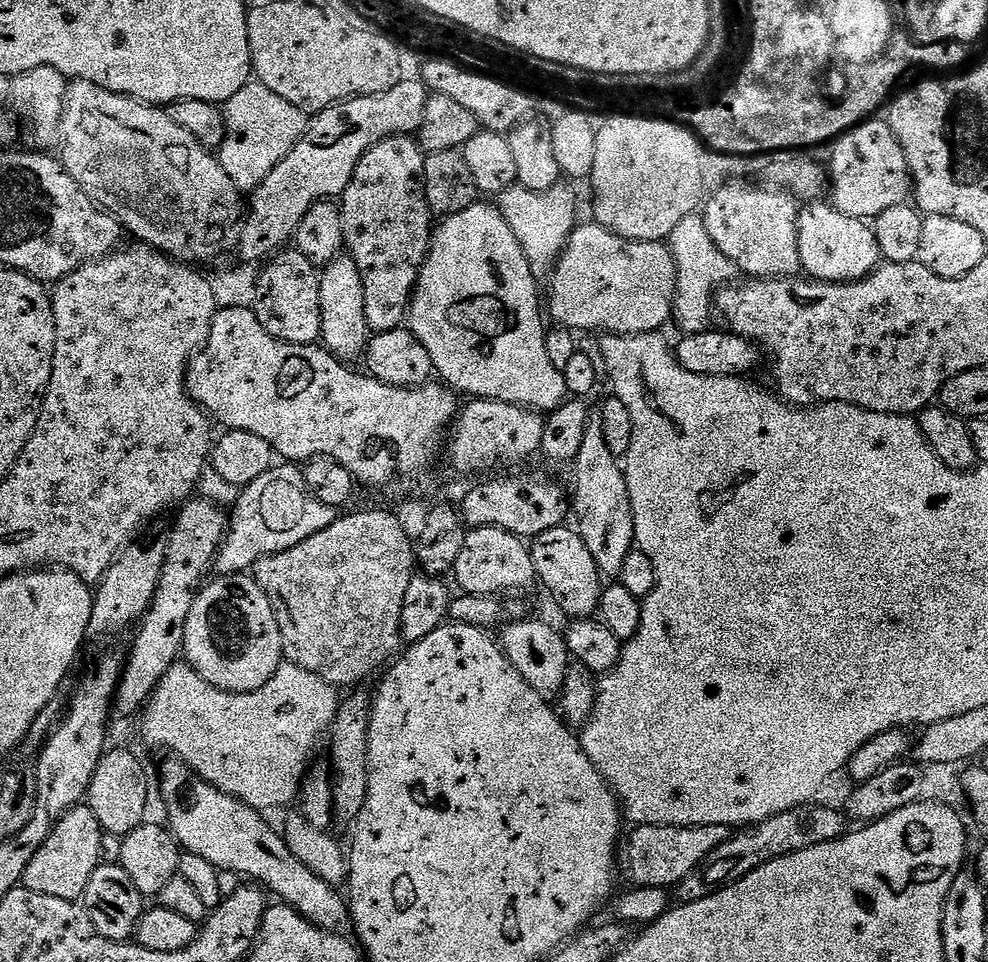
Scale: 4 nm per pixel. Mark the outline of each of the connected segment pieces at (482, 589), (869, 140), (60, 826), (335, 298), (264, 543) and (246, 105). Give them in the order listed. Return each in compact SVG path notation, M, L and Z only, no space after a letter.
M473 528L465 535L462 554L458 554L458 562L454 569L455 576L457 582L460 583L459 591L464 594L490 594L491 592L516 590L512 588L528 588L531 584L537 583L529 545L521 537L501 528Z
M887 119L865 120L839 137L831 148L832 157L826 163L830 196L832 192L830 203L842 214L872 222L882 214L882 210L890 210L890 206L898 206L909 199L912 176L908 172L906 154L894 130L890 130Z
M77 806L67 812L54 826L50 838L42 842L42 850L34 854L30 866L26 866L23 887L32 892L46 894L50 898L79 901L90 882L90 874L102 863L100 851L104 832L98 818L86 806Z
M341 254L329 264L323 265L320 272L320 309L322 326L320 340L337 360L352 362L365 355L370 339L370 329L366 322L366 302L362 294L362 278L358 266L351 256Z
M273 466L254 482L250 482L236 500L236 509L230 512L228 532L216 554L214 568L221 576L234 576L249 571L267 556L290 550L298 542L306 542L318 530L326 530L336 520L338 509L318 502L304 481L303 471L296 466Z
M250 82L238 90L238 94L228 100L223 114L224 141L218 149L218 159L230 182L241 190L255 190L267 178L270 170L294 150L306 123L305 113L259 82Z

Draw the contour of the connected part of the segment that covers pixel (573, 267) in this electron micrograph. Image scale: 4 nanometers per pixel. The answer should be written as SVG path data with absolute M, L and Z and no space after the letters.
M595 222L583 224L573 228L568 235L564 251L554 265L548 292L546 288L547 319L576 334L596 332L610 336L637 336L660 332L663 324L673 319L676 302L676 263L671 248L667 243L654 240L627 240Z

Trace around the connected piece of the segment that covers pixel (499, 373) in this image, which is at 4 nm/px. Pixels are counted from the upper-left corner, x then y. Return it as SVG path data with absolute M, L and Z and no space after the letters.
M477 202L453 216L445 216L435 225L432 233L432 245L428 247L428 259L420 268L420 276L416 280L416 288L412 294L412 303L408 306L406 317L407 327L426 346L426 354L430 354L435 375L447 387L463 394L468 398L479 398L481 400L497 400L498 402L510 402L523 408L531 408L541 414L553 412L559 404L569 399L568 387L564 381L564 374L561 369L550 362L550 357L546 355L546 325L545 317L542 315L542 292L536 289L532 263L526 258L518 238L514 238L514 230L504 221L504 216L500 213L499 207L483 202Z

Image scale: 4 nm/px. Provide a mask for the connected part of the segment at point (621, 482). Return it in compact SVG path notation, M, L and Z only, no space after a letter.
M589 415L582 446L578 449L570 471L572 480L576 483L576 489L570 492L570 512L574 520L576 516L574 527L580 533L582 542L586 542L586 550L590 550L601 577L619 577L622 562L626 562L626 554L633 552L636 543L634 518L630 506L630 490L626 486L621 461L610 454L610 446L606 446L599 415Z

